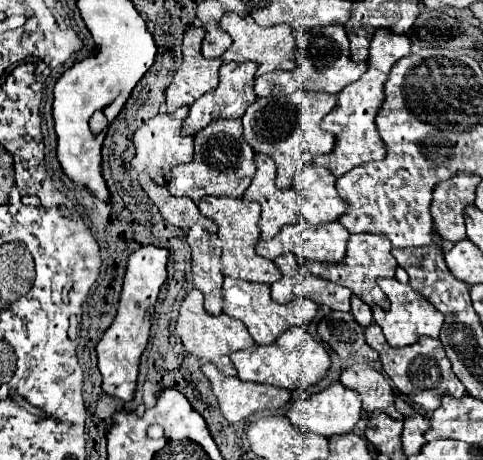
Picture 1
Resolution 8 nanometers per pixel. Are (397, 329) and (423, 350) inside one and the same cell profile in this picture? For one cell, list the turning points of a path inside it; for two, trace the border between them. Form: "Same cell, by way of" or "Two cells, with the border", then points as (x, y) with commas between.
Two cells, with the border (373, 322), (380, 326), (383, 338), (386, 338), (387, 346), (393, 348), (412, 346), (425, 337), (439, 338)

